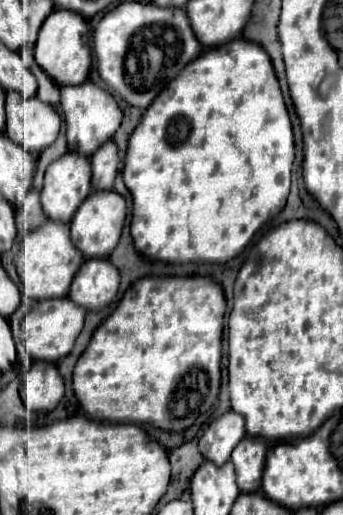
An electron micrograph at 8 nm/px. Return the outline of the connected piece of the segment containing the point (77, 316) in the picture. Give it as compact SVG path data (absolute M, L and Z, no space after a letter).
M68 297L38 301L38 305L34 309L30 309L22 321L26 353L34 361L48 361L48 363L60 361L62 357L66 357L72 351L74 341L82 331L84 315L86 315L86 311L82 311L82 307L78 307L76 303L70 303Z

